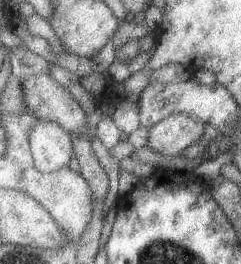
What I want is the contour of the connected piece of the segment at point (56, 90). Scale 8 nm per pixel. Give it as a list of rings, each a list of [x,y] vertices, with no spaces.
[[[51,74],[27,77],[22,81],[22,87],[24,99],[37,119],[55,120],[61,123],[69,134],[89,137],[89,128],[81,104]]]

